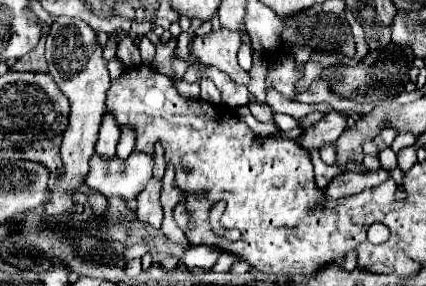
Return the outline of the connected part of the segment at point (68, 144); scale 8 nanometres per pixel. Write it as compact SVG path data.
M59 17L49 27L45 39L47 39L47 63L49 63L51 77L55 79L55 83L59 85L59 89L71 103L69 125L63 133L63 143L61 143L61 159L63 159L65 177L59 177L55 185L55 195L49 199L45 211L49 215L65 215L69 207L73 205L67 193L77 191L85 183L85 175L89 171L89 157L95 151L95 141L97 141L99 125L105 113L105 99L111 87L111 79L109 79L107 65L101 59L103 49L97 43L95 31L87 23L79 19Z

